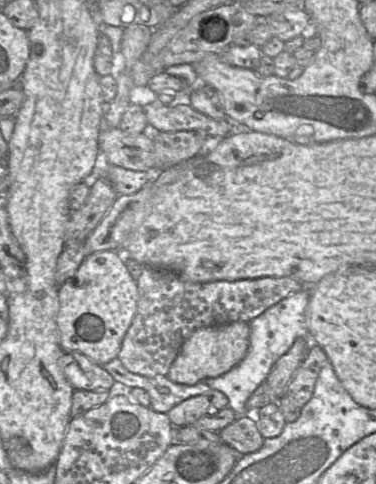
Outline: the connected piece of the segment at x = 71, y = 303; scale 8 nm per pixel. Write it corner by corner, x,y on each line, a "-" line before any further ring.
110,250
88,254
74,276
58,288
60,308
57,326
62,348
65,351
77,351
101,366
118,357
123,338
137,311
137,280
128,271
121,252

